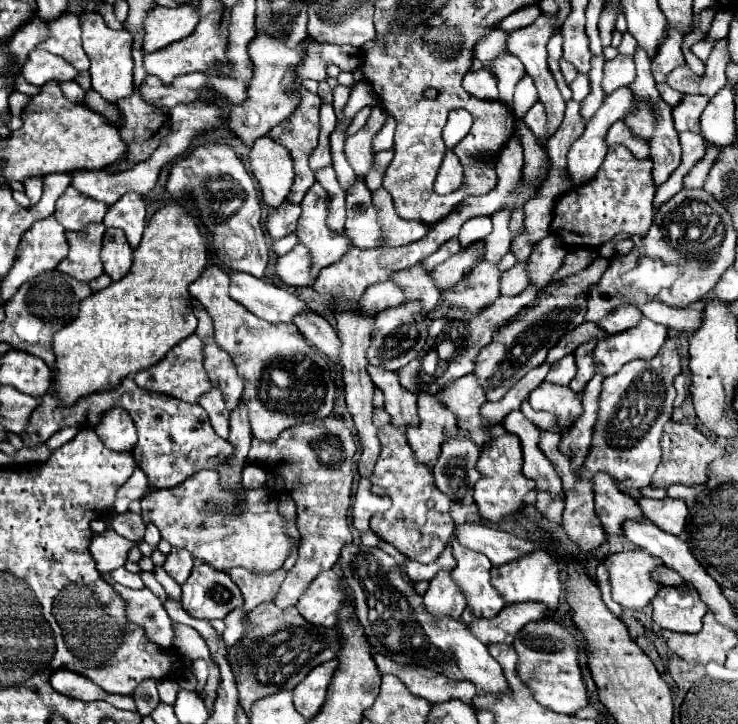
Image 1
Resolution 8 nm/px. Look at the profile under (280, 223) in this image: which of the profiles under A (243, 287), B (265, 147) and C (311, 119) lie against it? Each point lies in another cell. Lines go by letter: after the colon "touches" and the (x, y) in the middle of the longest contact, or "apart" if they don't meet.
A: apart
B: touches (279, 206)
C: touches (292, 202)

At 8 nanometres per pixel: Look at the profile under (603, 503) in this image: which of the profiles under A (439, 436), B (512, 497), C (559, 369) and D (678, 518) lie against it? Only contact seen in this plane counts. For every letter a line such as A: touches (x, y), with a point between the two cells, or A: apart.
A: apart
B: apart
C: apart
D: touches (639, 507)

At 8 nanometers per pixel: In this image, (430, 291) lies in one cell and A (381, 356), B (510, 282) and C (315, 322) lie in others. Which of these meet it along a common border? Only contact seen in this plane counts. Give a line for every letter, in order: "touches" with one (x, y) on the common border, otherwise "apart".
A: touches (419, 301)
B: apart
C: apart

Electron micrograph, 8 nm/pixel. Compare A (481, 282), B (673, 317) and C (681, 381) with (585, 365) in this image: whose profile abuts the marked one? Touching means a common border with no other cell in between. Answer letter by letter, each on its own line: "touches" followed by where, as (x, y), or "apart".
A: apart
B: apart
C: apart

